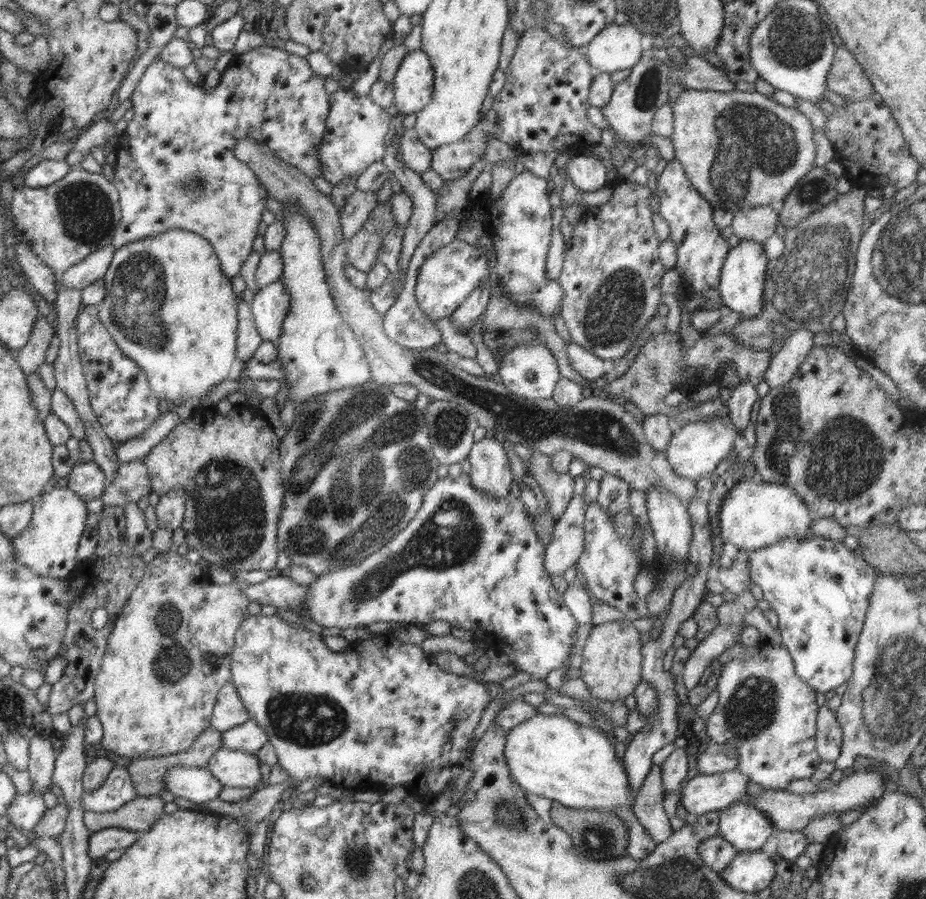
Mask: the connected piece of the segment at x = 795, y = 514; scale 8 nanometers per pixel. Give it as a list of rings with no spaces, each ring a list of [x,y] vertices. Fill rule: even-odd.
[[[744,478],[730,488],[720,506],[720,538],[724,543],[732,542],[740,550],[750,552],[763,546],[770,546],[785,538],[809,539],[811,533],[812,512],[792,487],[762,481],[755,483],[751,478]]]

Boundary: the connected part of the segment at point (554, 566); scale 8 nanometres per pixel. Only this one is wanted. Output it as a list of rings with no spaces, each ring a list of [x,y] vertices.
[[[573,495],[566,510],[553,525],[543,562],[548,575],[563,575],[570,566],[576,566],[584,552],[583,523],[586,507],[583,495]]]

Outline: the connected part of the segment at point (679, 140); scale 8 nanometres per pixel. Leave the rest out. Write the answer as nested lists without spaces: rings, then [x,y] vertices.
[[[688,89],[675,102],[670,103],[673,112],[673,133],[671,141],[675,150],[675,158],[684,167],[685,175],[691,185],[699,191],[713,207],[722,207],[729,211],[747,209],[757,206],[778,206],[783,198],[794,188],[794,185],[816,165],[816,145],[812,139],[813,124],[795,107],[785,107],[777,101],[767,98],[758,92],[710,92],[710,90]]]

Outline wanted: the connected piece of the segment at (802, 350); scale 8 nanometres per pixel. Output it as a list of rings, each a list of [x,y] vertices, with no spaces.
[[[800,329],[791,335],[778,350],[776,356],[771,358],[764,374],[766,383],[771,388],[788,383],[808,356],[810,349],[815,347],[816,333],[812,333],[808,329]]]

